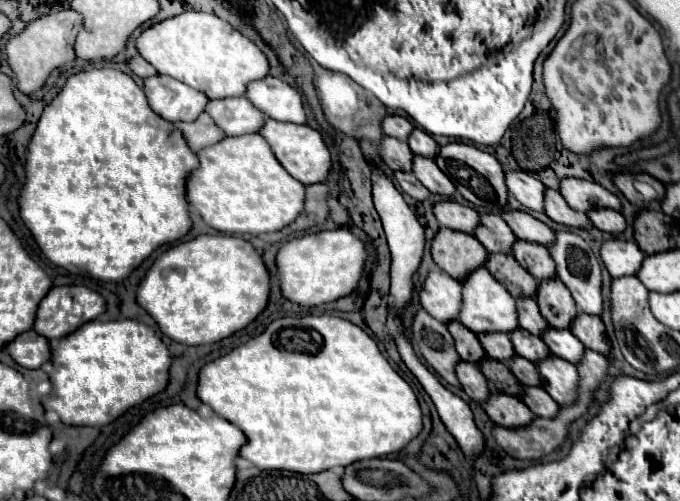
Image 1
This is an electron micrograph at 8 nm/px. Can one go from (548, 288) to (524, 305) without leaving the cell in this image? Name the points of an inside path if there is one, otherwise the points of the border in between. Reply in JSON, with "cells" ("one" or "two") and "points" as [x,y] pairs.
{"cells":"two","points":[[533,296],[533,298],[536,300],[536,303],[538,304],[540,315],[548,322],[549,326]]}

